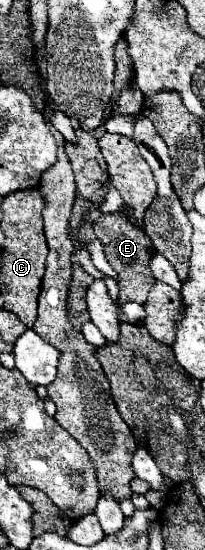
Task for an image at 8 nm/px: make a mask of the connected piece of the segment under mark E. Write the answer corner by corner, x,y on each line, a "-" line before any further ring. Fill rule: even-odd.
102,213
96,221
94,221
94,233
100,239
100,243
104,245
104,253
106,259
110,261
112,269
118,273
118,287
120,287
120,297
118,297
118,305
122,307
128,301
136,301
136,303
146,303
148,291
152,289
152,285
156,283
156,279
150,273
148,261
154,255
154,247
150,243
150,239
146,237
144,231
140,231
138,227
134,227
126,215
122,213

